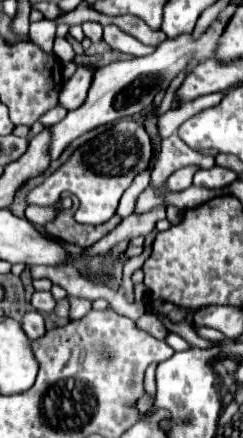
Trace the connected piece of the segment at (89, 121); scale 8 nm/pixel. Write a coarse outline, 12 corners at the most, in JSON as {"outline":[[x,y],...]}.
{"outline":[[225,24],[197,42],[99,68],[83,106],[47,128],[51,160],[75,138],[149,110],[191,60],[213,54]]}

